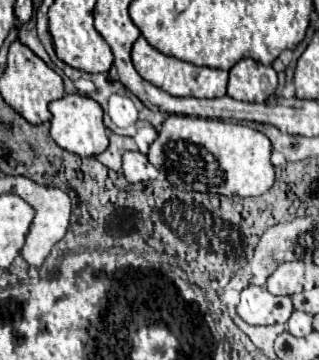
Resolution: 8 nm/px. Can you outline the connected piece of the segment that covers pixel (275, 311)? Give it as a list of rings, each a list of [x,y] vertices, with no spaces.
[[[248,285],[240,293],[240,303],[236,307],[238,315],[252,326],[276,325],[287,330],[287,322],[294,309],[290,309],[290,297],[276,297],[266,291],[266,287]]]

